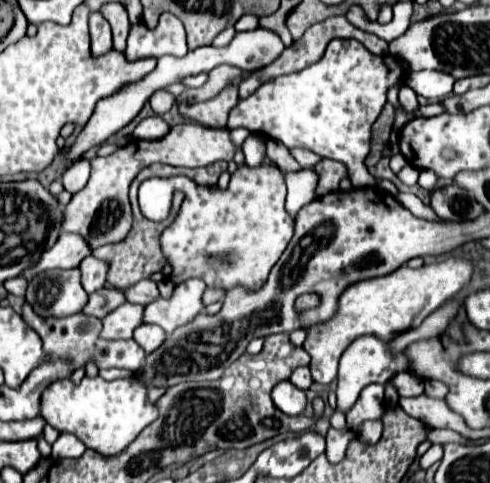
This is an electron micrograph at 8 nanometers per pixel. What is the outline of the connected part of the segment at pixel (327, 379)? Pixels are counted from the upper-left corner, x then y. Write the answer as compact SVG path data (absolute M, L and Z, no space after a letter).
M450 257L446 261L422 265L418 269L402 265L388 275L352 283L342 291L334 317L330 317L324 323L306 327L306 341L302 347L312 357L310 361L312 379L322 385L332 383L336 379L340 355L354 339L362 335L374 335L378 339L390 341L392 335L418 327L424 321L424 317L428 317L444 303L444 299L460 291L468 283L470 275L472 275L472 265L468 261Z

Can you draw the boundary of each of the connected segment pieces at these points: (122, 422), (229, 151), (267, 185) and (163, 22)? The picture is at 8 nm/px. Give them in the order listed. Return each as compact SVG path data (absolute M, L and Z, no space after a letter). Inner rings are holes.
M84 377L80 385L74 385L70 379L62 379L54 381L42 393L40 415L56 431L76 435L86 447L104 455L118 455L156 417L154 403L146 399L146 391L148 389L136 379L104 381L102 377Z
M192 123L174 125L168 135L156 141L138 141L132 139L128 145L120 147L108 157L94 157L90 161L92 171L84 189L72 195L66 205L62 229L70 233L80 233L92 249L118 243L126 237L126 231L132 227L132 211L128 201L128 187L134 177L152 163L166 163L176 167L206 167L214 161L230 161L234 157L234 145L230 141L228 129L208 129Z
M242 165L232 173L226 189L184 179L182 193L184 201L174 221L160 235L160 249L172 267L170 281L178 285L196 277L212 289L260 289L294 233L294 219L284 207L284 179L278 167Z
M162 13L154 29L146 29L144 23L136 23L130 29L126 47L126 57L130 61L142 57L162 57L162 55L182 57L186 53L188 47L186 47L184 25L178 17L170 13Z

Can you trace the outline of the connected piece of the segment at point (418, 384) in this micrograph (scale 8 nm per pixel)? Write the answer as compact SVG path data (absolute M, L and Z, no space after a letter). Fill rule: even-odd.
M402 371L394 377L394 385L398 389L400 397L418 397L424 393L424 381L410 375L408 371Z

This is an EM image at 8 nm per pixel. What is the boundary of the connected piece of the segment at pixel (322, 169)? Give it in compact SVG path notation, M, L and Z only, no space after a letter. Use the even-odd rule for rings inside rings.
M322 159L316 167L314 167L320 175L320 181L318 181L318 197L326 195L326 193L332 193L334 189L338 189L338 183L346 177L346 165L340 163L340 161L332 161L332 159Z

